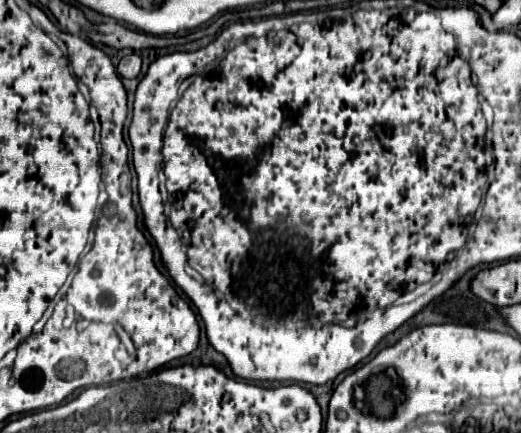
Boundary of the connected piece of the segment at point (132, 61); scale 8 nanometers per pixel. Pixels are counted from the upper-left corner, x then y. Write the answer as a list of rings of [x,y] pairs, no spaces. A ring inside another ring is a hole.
[[[134,53],[122,57],[120,63],[118,63],[118,73],[120,73],[124,79],[134,79],[134,77],[138,77],[138,73],[140,73],[140,57],[134,55]]]

